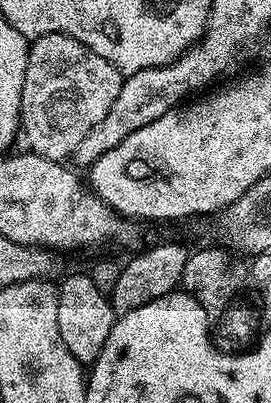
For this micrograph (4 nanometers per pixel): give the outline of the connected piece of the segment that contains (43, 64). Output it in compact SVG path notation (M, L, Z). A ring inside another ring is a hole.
M51 33L35 38L28 47L26 83L22 87L20 104L20 127L23 140L24 137L28 140L27 148L51 161L67 162L67 157L69 160L75 154L78 143L102 123L106 111L110 111L114 99L118 99L121 80L122 75L110 62L70 35Z

